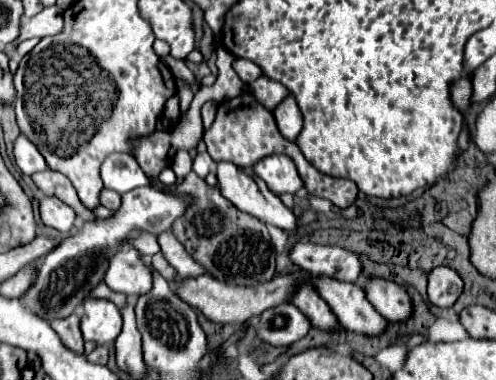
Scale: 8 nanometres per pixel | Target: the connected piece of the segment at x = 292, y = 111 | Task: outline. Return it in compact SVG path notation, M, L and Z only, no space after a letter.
M289 93L275 109L275 121L277 121L277 127L281 131L281 135L289 141L293 141L301 127L303 127L303 119L301 119L301 113L299 113L299 107L297 107L297 101L293 99L293 95Z

